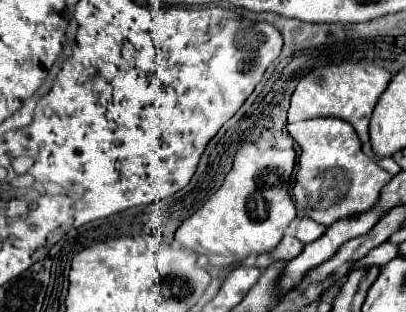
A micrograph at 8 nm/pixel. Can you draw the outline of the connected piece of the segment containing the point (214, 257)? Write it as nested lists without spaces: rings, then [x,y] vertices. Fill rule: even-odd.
[[[244,144],[234,156],[232,170],[226,174],[224,184],[188,220],[182,222],[176,230],[176,240],[206,256],[212,266],[240,264],[250,254],[274,250],[288,224],[296,218],[296,208],[290,196],[294,160],[294,150],[268,148],[262,152],[254,144]]]

